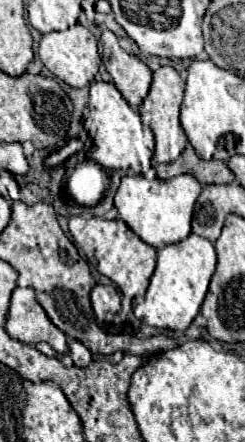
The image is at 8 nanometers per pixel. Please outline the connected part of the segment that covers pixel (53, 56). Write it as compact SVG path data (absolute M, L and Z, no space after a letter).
M75 24L63 32L49 32L43 34L39 42L39 58L45 64L45 68L63 80L65 84L73 88L85 88L93 80L93 76L99 70L99 54L97 54L97 40L95 36L83 28L81 24Z

